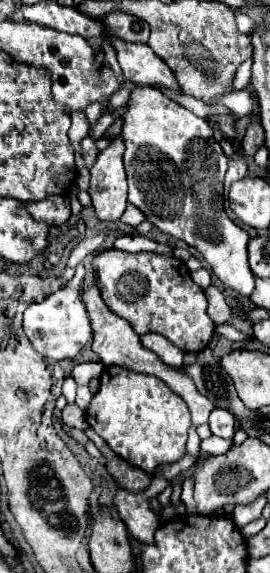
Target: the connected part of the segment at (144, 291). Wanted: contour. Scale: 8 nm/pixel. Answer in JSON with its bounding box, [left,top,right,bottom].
[93,250,215,352]

